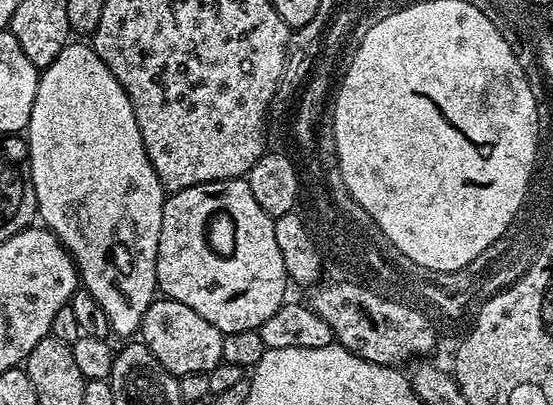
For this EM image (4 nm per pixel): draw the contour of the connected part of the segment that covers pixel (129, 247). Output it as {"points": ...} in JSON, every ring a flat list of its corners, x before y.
{"points":[[69,42,62,50,62,54,58,54,55,62,40,72,34,106,30,110,30,122,26,129,27,136,28,156,32,159,30,179,36,191,36,207,43,227,53,232,64,244,64,248,75,261,83,287,90,294,94,294,94,298,98,298,98,306,102,306,102,310,106,310,106,318,110,318,113,333,117,337,119,335,128,336,124,338,135,337,140,331,140,323,146,310,158,296,156,263,158,262,158,238,162,234,162,210,164,209,166,193,150,158,146,154,142,130,138,128,138,118,134,116,134,106,130,106,130,98,126,94,126,90,122,90,118,78,114,78,114,74,110,74,106,62,102,62,102,58,98,58,96,51,87,43]]}

